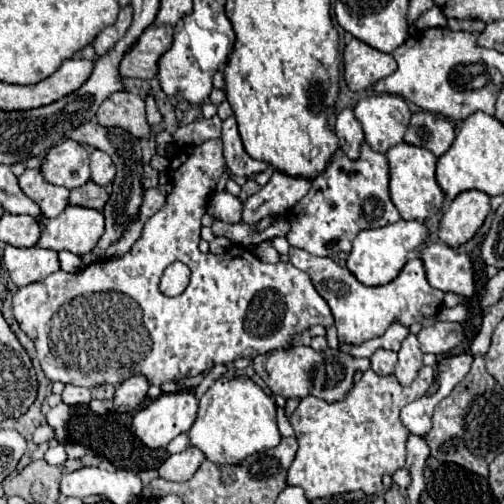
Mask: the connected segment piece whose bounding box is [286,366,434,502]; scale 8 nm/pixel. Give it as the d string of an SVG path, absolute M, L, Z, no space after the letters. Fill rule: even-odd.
M424 366L410 386L400 386L400 382L394 376L378 376L372 370L366 370L362 378L354 384L352 392L336 404L326 404L324 400L314 396L302 398L290 418L290 424L298 440L298 452L288 468L288 478L286 478L288 486L300 486L310 502L318 498L346 494L352 490L362 490L368 496L382 492L382 476L394 474L396 470L404 468L406 460L404 446L410 432L402 426L398 414L406 404L422 398L432 382L434 382L434 370L430 366Z

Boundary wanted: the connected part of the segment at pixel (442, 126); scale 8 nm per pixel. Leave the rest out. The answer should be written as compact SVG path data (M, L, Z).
M416 112L408 124L404 142L426 148L436 158L440 158L454 142L454 126L438 114Z

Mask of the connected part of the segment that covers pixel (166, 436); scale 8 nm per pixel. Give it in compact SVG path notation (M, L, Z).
M192 392L160 394L146 408L136 412L132 428L148 448L164 448L178 434L192 428L196 412L198 400Z

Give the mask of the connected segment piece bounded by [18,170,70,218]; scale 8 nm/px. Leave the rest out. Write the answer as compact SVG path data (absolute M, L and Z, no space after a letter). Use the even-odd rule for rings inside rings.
M24 170L24 174L18 178L18 184L22 192L32 198L44 216L54 218L68 206L68 190L64 186L54 186L42 180L40 170Z

